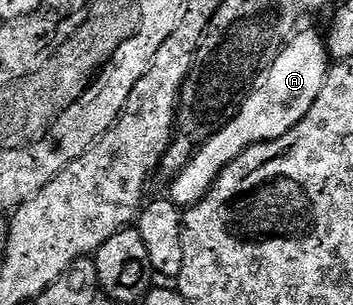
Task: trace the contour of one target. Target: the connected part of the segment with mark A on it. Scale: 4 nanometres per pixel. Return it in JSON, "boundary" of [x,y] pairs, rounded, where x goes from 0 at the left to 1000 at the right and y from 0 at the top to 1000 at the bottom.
{"boundary":[[[858,102],[824,118],[802,144],[802,167],[773,200],[773,213],[745,249],[739,269],[680,344],[660,387],[618,436],[589,456],[552,511],[524,541],[518,564],[499,587],[482,590],[479,649],[510,685],[544,679],[586,643],[589,626],[615,593],[615,580],[694,489],[731,469],[759,469],[785,449],[807,449],[898,331],[909,279],[932,230],[932,184],[918,118],[892,102]]]}

